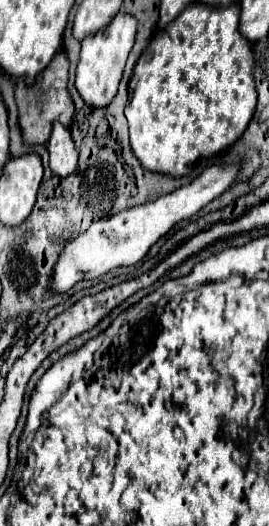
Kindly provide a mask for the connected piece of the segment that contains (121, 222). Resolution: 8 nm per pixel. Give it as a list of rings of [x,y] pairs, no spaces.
[[[208,167],[204,169],[194,181],[188,185],[182,185],[180,189],[160,195],[154,201],[128,207],[116,215],[92,221],[90,227],[80,231],[76,237],[68,239],[60,251],[58,261],[52,267],[50,275],[50,291],[66,293],[70,287],[74,287],[82,279],[96,279],[116,267],[122,265],[134,265],[138,263],[148,249],[166,235],[178,221],[190,219],[196,211],[200,211],[204,205],[208,205],[214,197],[224,193],[238,175],[240,167]]]

